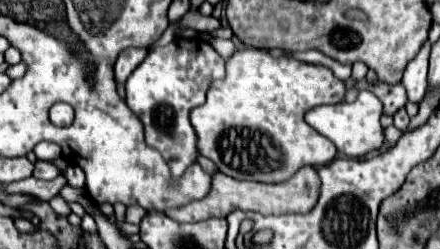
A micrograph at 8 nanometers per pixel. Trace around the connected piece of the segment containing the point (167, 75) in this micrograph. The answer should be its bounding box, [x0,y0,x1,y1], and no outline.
[125,38,225,178]

